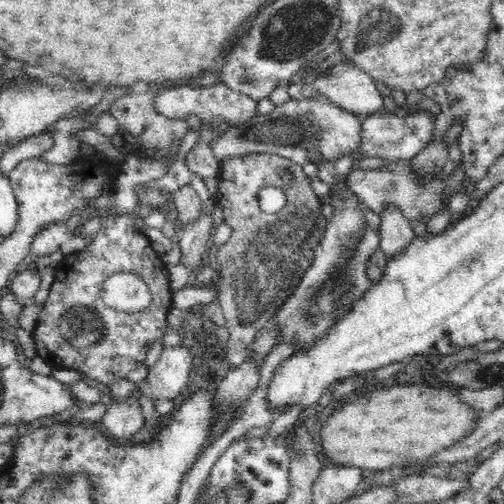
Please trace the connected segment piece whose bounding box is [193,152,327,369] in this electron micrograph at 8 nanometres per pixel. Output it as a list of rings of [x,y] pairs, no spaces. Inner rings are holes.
[[[254,152],[242,157],[228,158],[221,164],[218,174],[219,191],[216,194],[219,206],[223,210],[224,222],[228,223],[233,232],[230,239],[212,251],[209,261],[201,266],[193,275],[193,283],[207,289],[217,290],[217,301],[225,316],[225,327],[228,328],[227,345],[224,352],[228,354],[230,369],[238,368],[246,362],[255,338],[259,332],[260,320],[264,320],[262,329],[270,325],[268,314],[274,314],[282,304],[284,296],[294,292],[300,279],[313,261],[313,248],[319,242],[327,219],[320,210],[320,199],[310,185],[311,178],[303,171],[303,167],[288,158],[276,154]],[[265,186],[275,186],[286,194],[286,206],[274,214],[262,212],[258,202],[258,191]]]

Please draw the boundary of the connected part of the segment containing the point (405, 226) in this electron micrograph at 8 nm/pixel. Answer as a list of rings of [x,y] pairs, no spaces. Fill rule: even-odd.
[[[386,208],[380,219],[379,248],[388,258],[398,256],[414,240],[413,226],[399,208]]]

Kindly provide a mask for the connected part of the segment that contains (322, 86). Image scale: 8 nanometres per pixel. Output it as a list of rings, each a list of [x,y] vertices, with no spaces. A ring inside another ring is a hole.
[[[346,61],[330,67],[322,75],[317,76],[311,89],[315,93],[326,96],[332,104],[338,105],[342,110],[359,117],[382,112],[384,109],[384,97],[376,88],[375,81],[366,72]]]

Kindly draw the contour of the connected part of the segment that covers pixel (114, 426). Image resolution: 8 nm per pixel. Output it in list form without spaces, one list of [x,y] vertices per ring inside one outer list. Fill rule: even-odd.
[[[133,397],[114,402],[101,420],[109,438],[116,442],[128,442],[136,432],[140,432],[144,426],[142,407],[140,399]]]

